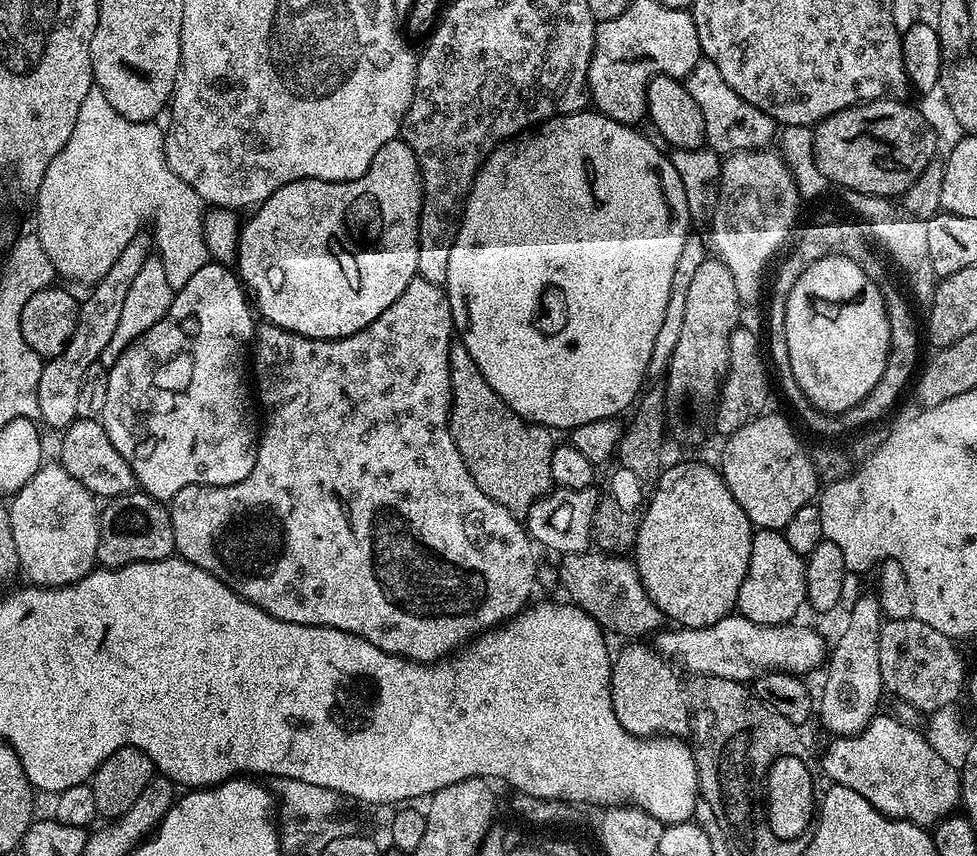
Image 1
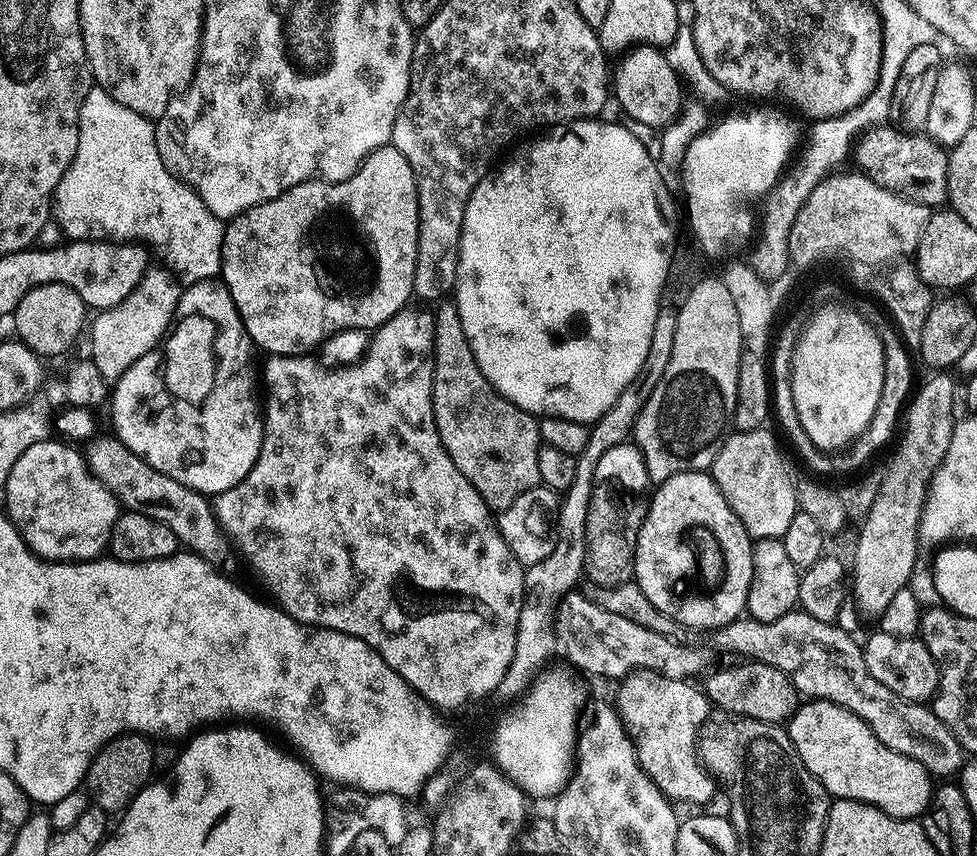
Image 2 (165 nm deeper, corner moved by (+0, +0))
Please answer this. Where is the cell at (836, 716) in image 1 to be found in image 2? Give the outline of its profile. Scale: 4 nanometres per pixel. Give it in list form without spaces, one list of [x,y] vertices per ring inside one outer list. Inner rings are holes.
[[[932,374],[909,399],[902,416],[902,431],[895,445],[896,453],[886,463],[877,498],[863,517],[864,525],[856,536],[852,564],[850,560],[850,596],[856,599],[856,608],[864,616],[879,618],[886,605],[894,599],[894,594],[909,587],[912,572],[918,567],[916,548],[920,534],[920,509],[928,496],[928,481],[950,448],[950,438],[958,419],[956,384],[948,376],[951,375]]]

